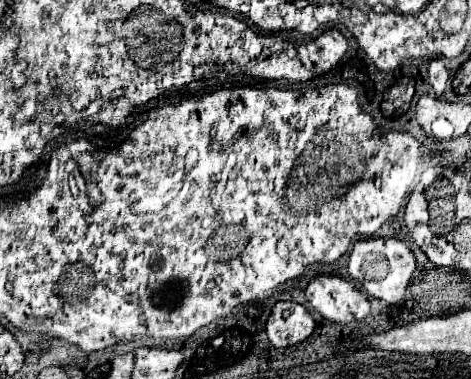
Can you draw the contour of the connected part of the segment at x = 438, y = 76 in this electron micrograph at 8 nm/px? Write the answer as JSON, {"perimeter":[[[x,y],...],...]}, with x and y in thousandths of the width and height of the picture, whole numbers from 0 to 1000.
{"perimeter":[[[917,156],[909,172],[909,214],[926,240],[926,251],[943,245],[951,208],[955,208],[955,187],[947,182],[947,172],[934,156]]]}

